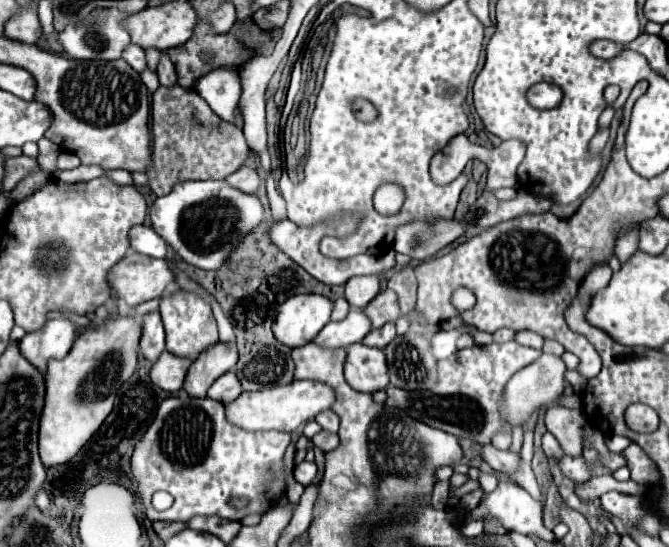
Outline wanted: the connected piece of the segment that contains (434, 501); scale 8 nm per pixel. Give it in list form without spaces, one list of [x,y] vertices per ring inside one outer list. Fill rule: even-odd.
[[[436,482],[430,504],[432,504],[432,508],[444,510],[446,508],[446,502],[448,502],[448,482]]]

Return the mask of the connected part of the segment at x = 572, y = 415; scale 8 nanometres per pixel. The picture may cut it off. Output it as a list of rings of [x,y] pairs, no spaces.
[[[550,406],[544,412],[544,422],[568,456],[578,456],[582,452],[582,428],[586,424],[582,410]]]

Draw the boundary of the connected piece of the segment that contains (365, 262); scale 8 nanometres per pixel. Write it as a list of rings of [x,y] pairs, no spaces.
[[[282,220],[282,222],[274,222],[270,226],[270,238],[272,242],[286,254],[290,256],[296,264],[300,264],[308,274],[312,274],[316,280],[320,280],[322,284],[346,284],[348,278],[352,276],[362,276],[362,274],[382,274],[388,270],[388,254],[384,256],[354,256],[354,258],[346,258],[346,260],[334,260],[334,258],[326,258],[318,252],[318,240],[320,240],[320,226],[314,228],[300,228],[290,220]]]

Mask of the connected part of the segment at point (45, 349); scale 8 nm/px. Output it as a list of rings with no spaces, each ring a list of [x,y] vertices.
[[[48,320],[44,328],[22,338],[20,352],[32,366],[36,366],[40,372],[46,372],[46,362],[50,358],[64,358],[72,348],[76,334],[78,330],[70,320]]]

